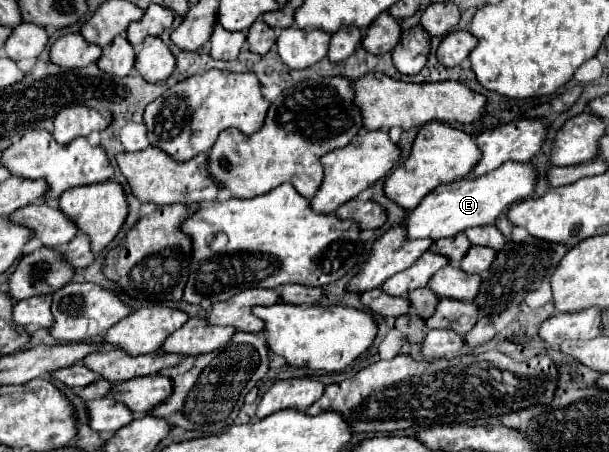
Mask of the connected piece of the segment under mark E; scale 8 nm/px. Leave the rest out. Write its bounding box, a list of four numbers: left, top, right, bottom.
[404,162,536,238]

